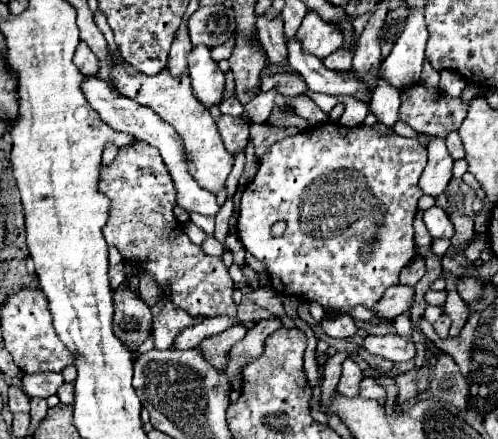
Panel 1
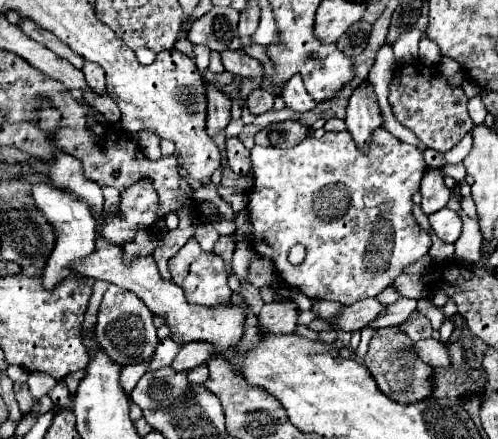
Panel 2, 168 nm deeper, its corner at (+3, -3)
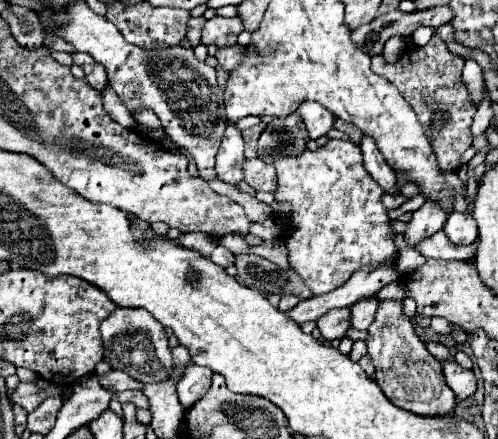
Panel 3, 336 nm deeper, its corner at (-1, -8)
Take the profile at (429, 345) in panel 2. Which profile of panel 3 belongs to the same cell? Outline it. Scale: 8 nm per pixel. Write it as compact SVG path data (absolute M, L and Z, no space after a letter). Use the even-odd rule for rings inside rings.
M443 360L441 366L443 366L443 374L445 374L445 380L447 380L447 386L455 392L455 396L459 400L467 398L467 396L471 396L475 392L477 380L475 380L473 370L461 368L455 360Z

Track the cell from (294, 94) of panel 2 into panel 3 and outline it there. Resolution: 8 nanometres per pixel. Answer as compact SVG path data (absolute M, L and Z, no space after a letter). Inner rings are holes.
M303 102L297 108L297 114L303 118L305 128L309 132L309 136L315 140L319 136L325 136L331 128L333 128L333 120L335 116L327 112L327 108L321 108L321 104L313 104L313 102Z

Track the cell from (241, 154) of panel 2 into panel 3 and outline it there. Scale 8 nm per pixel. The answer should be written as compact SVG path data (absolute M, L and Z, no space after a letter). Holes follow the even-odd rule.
M245 158L243 160L245 182L261 192L273 192L275 188L275 168L271 162L263 162L261 158Z

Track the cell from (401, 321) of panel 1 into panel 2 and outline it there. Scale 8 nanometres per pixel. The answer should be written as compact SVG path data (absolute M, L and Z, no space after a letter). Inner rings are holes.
M399 297L395 303L387 305L387 313L381 315L381 319L377 319L377 323L369 323L369 327L371 327L371 329L379 329L379 327L401 325L415 309L417 309L417 301L415 301L415 299Z

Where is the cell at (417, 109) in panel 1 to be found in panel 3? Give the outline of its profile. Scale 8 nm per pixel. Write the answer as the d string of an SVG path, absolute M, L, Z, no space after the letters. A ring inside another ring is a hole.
M433 36L427 46L417 46L405 50L405 54L395 64L385 64L381 56L373 58L373 70L387 78L401 96L409 102L417 120L421 122L437 162L443 170L455 170L459 166L461 154L471 146L471 122L477 112L473 102L469 100L467 88L461 82L463 58L453 56L441 38Z

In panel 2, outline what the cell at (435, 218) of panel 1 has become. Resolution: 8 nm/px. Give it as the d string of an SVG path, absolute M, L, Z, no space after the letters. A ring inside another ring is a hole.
M449 207L429 215L429 223L433 227L433 231L445 241L445 243L455 243L461 235L461 229L463 229L463 223L461 223L461 217L451 211Z

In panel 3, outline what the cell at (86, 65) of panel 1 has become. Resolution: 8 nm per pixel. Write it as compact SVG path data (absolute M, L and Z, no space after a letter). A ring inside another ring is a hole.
M109 84L103 88L101 98L103 98L103 108L105 108L105 112L107 112L115 122L119 122L121 126L127 126L127 128L133 126L131 114L129 114L127 108L121 104L121 100L117 98L117 94L113 92L113 88L111 88Z

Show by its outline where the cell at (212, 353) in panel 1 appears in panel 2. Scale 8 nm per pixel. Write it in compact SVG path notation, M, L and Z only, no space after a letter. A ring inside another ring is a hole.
M187 343L181 347L171 365L175 371L189 371L197 365L206 364L211 359L211 353L213 347L209 343Z

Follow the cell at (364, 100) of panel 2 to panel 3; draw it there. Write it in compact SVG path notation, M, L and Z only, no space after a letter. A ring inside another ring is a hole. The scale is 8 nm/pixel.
M363 136L359 148L363 154L365 170L381 184L381 188L385 188L387 192L395 192L395 172L379 152L377 142L371 136Z

